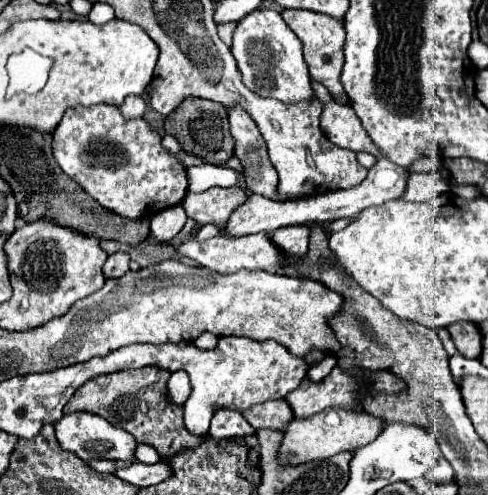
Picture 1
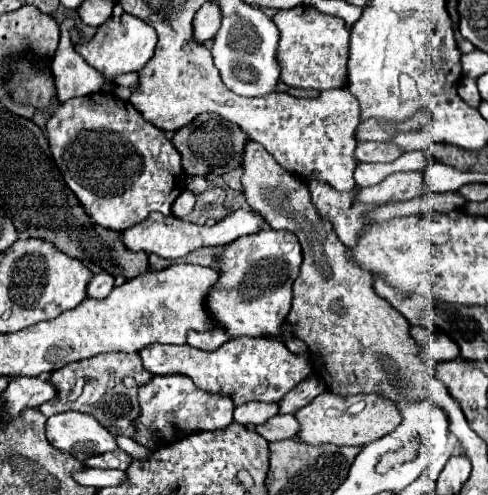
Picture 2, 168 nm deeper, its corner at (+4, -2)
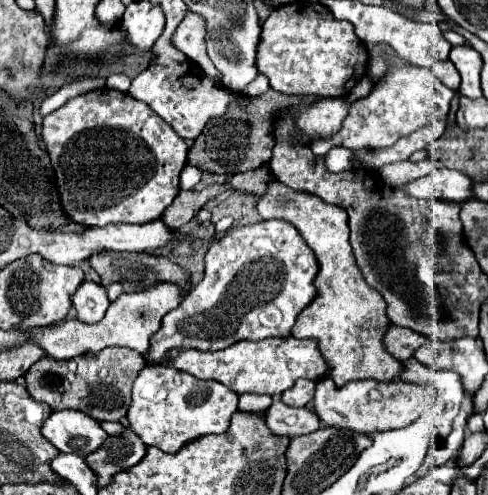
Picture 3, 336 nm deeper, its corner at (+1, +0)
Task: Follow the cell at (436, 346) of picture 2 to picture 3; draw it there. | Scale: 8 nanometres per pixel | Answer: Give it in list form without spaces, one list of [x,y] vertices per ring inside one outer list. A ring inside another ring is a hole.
[[[391,326],[383,338],[387,350],[397,356],[401,362],[409,362],[413,358],[413,352],[421,346],[427,346],[431,338],[417,334],[415,330],[401,328],[401,326]]]

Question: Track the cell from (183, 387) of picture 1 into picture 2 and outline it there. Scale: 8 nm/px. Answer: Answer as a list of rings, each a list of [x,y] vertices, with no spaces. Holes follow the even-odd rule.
[[[172,374],[172,376],[152,376],[148,384],[138,388],[138,404],[140,414],[134,420],[134,442],[146,446],[148,450],[156,450],[158,446],[178,442],[194,432],[202,430],[222,430],[232,422],[234,402],[230,396],[210,394],[198,388],[190,378]]]

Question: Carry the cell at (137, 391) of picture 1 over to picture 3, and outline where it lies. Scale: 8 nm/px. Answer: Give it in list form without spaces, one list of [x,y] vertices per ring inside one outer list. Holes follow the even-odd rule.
[[[105,348],[101,354],[83,354],[75,358],[77,372],[67,370],[67,362],[53,362],[53,358],[37,360],[25,374],[27,390],[37,402],[49,404],[51,410],[81,410],[97,422],[121,422],[131,406],[131,386],[137,374],[145,368],[143,354],[125,348]],[[63,378],[71,382],[71,388],[63,386]]]

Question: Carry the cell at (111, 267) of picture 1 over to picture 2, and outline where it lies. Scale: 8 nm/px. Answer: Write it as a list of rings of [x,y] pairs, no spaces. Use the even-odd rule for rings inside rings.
[[[100,272],[96,274],[86,288],[86,298],[94,298],[94,300],[102,300],[110,294],[110,290],[114,288],[114,278],[108,272]]]

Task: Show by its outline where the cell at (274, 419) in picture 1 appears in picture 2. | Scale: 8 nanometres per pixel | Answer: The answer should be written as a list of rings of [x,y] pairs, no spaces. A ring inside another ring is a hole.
[[[246,402],[242,406],[236,406],[234,410],[234,420],[238,424],[252,424],[252,426],[258,426],[258,424],[264,424],[268,418],[276,416],[278,414],[278,404],[266,404],[266,402]]]

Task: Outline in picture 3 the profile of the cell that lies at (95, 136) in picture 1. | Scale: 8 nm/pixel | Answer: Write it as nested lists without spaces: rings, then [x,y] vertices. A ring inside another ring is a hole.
[[[99,88],[81,94],[45,116],[41,134],[53,162],[61,202],[67,216],[79,224],[145,224],[161,218],[179,194],[179,174],[189,150],[185,140],[147,104],[125,92]]]

